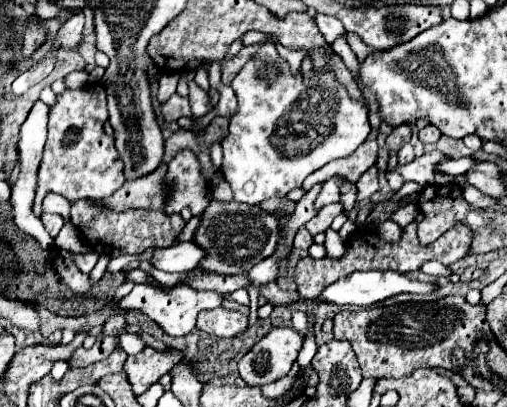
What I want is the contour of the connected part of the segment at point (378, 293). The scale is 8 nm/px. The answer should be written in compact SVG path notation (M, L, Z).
M357 271L357 273L351 273L347 277L341 277L339 281L331 283L325 291L323 291L323 297L329 301L329 303L335 303L335 305L359 305L359 307L369 307L369 305L375 305L379 301L385 301L389 297L395 297L395 295L401 295L401 293L411 293L411 295L427 295L427 293L433 293L437 289L437 283L433 281L417 281L417 279L409 279L407 275L401 275L397 271Z

